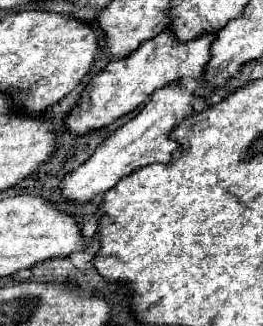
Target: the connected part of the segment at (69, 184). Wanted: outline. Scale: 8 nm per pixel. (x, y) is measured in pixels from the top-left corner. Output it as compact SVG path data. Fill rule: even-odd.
M175 81L151 95L151 101L145 103L145 107L131 119L127 121L121 129L117 129L111 137L107 137L95 153L89 157L87 163L79 165L75 171L71 171L63 181L61 181L61 193L63 197L85 203L91 201L97 195L107 193L117 185L119 179L127 177L139 167L151 165L151 163L167 163L171 161L171 155L179 149L177 141L171 139L171 131L175 125L193 115L193 105L191 101L197 99L195 93L191 93L181 81Z

